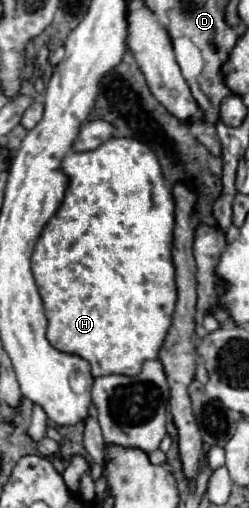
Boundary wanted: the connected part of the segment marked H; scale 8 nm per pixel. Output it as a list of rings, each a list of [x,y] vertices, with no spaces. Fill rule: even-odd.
[[[113,137],[107,143],[103,143],[101,147],[97,147],[95,151],[69,153],[63,159],[61,169],[71,177],[69,189],[65,193],[65,199],[63,199],[57,215],[51,217],[51,221],[41,231],[41,237],[39,237],[39,241],[33,249],[33,257],[31,257],[35,283],[43,297],[47,321],[49,321],[47,339],[55,349],[59,349],[63,353],[79,355],[81,359],[89,361],[91,373],[95,377],[109,375],[109,373],[119,373],[119,375],[127,375],[127,377],[139,375],[143,361],[157,357],[161,343],[165,341],[165,331],[169,331],[169,319],[173,317],[173,303],[177,303],[177,287],[173,283],[173,259],[171,259],[173,227],[175,227],[175,215],[173,215],[175,203],[173,203],[171,189],[167,187],[167,183],[161,175],[161,167],[159,167],[157,157],[153,155],[153,151],[145,143],[141,143],[137,139],[127,139],[127,137]]]

